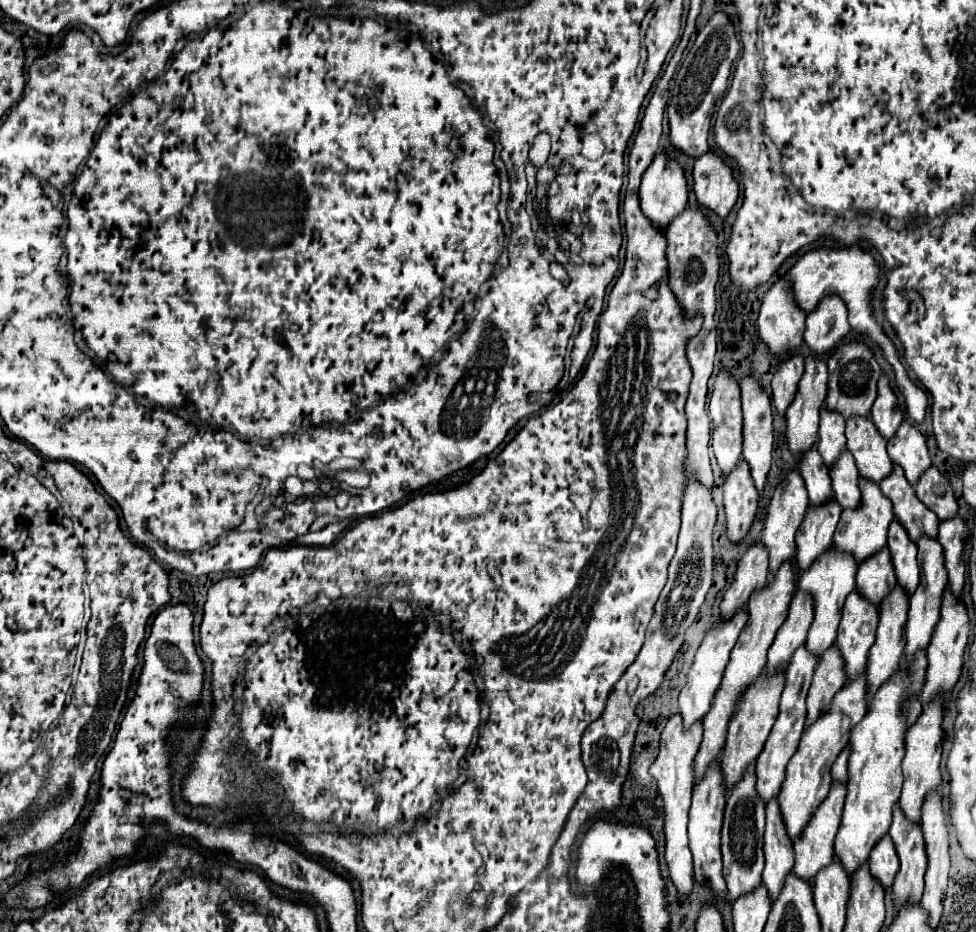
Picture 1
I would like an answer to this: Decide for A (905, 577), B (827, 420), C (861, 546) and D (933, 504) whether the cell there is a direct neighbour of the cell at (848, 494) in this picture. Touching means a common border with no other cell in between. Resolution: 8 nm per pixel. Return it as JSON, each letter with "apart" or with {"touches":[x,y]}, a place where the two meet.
{"A":"apart","B":{"touches":[837,459]},"C":{"touches":[861,497]},"D":"apart"}

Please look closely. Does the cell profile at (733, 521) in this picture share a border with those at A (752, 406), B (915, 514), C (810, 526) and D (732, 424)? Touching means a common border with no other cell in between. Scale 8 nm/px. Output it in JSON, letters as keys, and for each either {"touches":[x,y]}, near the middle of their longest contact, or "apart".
{"A":{"touches":[750,477]},"B":"apart","C":"apart","D":{"touches":[733,470]}}

